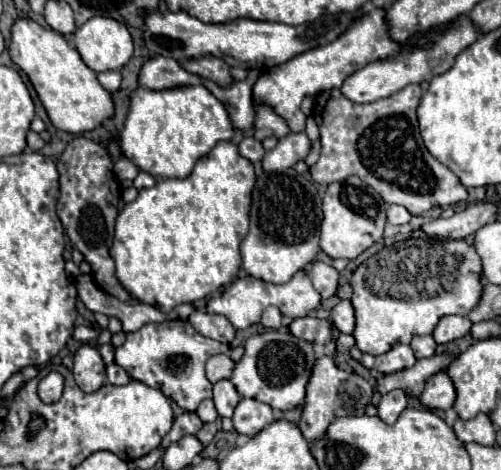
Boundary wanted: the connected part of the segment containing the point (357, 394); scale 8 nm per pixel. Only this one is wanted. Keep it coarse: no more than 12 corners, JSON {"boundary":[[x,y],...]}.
{"boundary":[[314,361],[298,427],[308,443],[324,437],[332,419],[362,415],[372,385]]}

